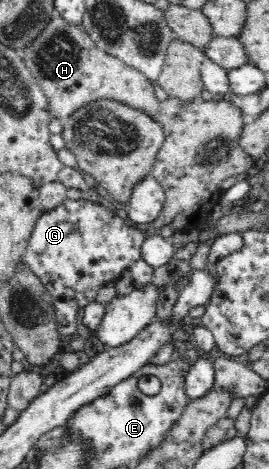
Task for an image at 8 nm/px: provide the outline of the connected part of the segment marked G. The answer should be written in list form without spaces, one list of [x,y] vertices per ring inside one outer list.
[[[82,197],[79,200],[65,199],[55,208],[45,210],[35,221],[21,262],[29,266],[45,285],[54,305],[58,331],[62,336],[67,336],[67,334],[76,332],[75,313],[77,308],[83,309],[84,306],[93,303],[97,290],[101,286],[110,280],[116,280],[122,270],[129,268],[133,261],[142,257],[142,244],[147,238],[154,234],[170,240],[170,237],[177,232],[179,230],[165,224],[158,229],[131,226],[121,216],[101,205],[99,201],[93,202]]]

